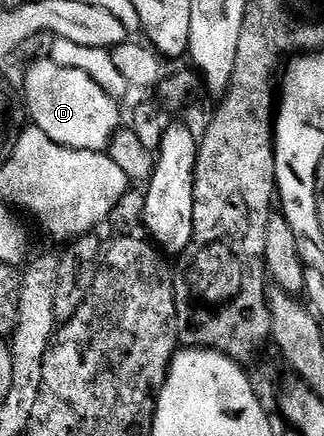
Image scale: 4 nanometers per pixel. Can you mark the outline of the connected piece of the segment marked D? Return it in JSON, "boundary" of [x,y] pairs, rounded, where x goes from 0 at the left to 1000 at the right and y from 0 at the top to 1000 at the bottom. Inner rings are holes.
{"boundary":[[[157,135],[96,147],[77,165],[77,222],[96,280],[173,330],[225,339],[235,346],[321,346],[346,310],[367,298],[367,234],[330,218],[327,204],[302,193],[272,167],[241,156],[201,156]]]}

